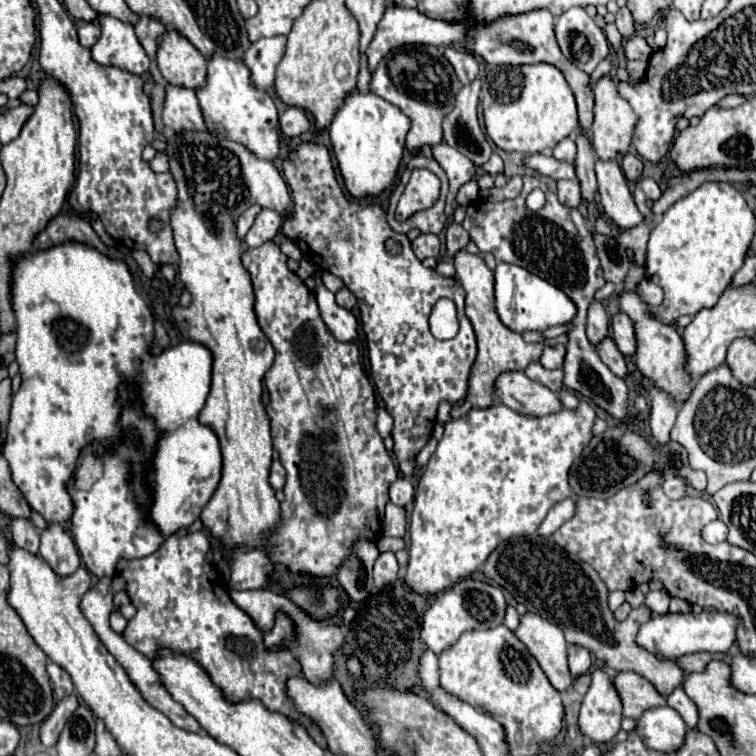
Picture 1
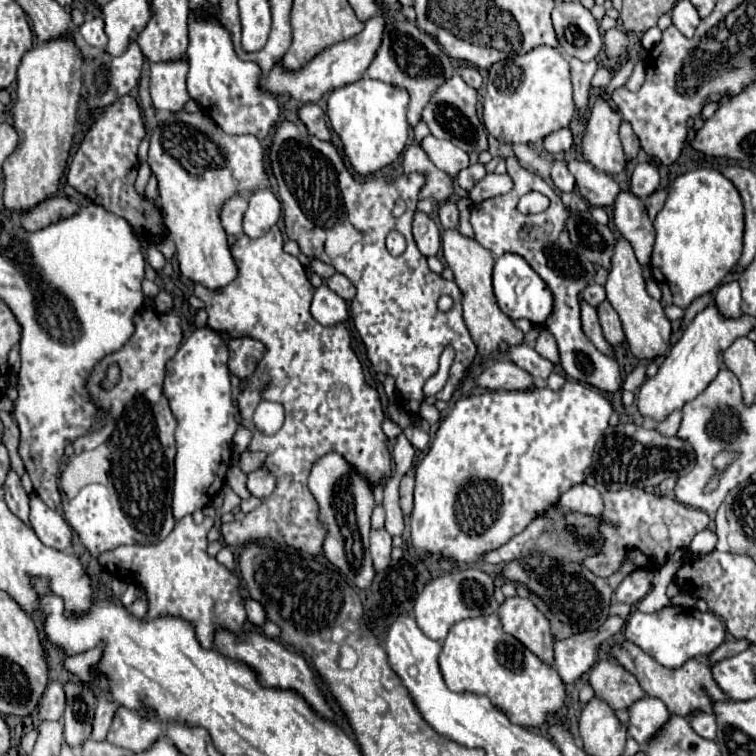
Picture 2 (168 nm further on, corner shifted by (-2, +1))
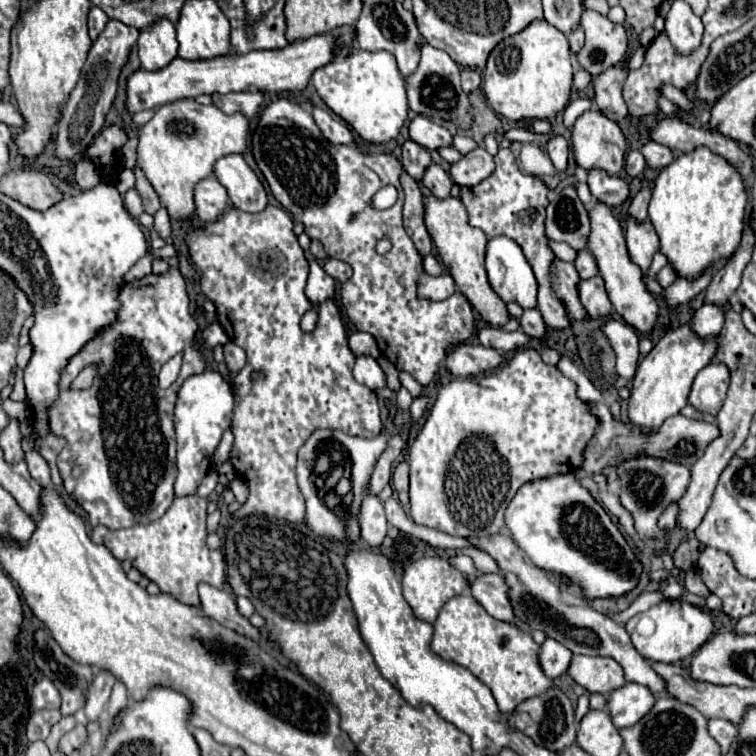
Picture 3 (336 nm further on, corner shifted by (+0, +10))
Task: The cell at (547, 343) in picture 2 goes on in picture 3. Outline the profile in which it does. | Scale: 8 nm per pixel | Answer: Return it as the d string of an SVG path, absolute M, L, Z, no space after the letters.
M536 308L524 310L524 316L520 318L520 326L532 338L544 338L546 334L546 324L542 320L542 314Z

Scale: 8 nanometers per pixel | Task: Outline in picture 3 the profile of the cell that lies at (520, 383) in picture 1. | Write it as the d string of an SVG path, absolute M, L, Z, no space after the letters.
M460 344L448 354L446 368L454 376L468 378L468 376L478 376L482 372L490 372L490 370L498 368L502 362L506 362L506 358L500 352L496 352L494 348Z

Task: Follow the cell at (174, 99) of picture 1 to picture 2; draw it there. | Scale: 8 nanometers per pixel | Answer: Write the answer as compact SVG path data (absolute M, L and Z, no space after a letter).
M186 59L150 63L150 95L154 107L166 111L180 111L190 99L186 89Z

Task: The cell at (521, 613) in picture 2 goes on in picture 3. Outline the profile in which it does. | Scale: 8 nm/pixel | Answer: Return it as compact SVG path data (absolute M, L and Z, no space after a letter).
M484 574L472 580L472 596L484 606L484 610L502 622L514 622L514 610L508 596L510 588L502 574Z

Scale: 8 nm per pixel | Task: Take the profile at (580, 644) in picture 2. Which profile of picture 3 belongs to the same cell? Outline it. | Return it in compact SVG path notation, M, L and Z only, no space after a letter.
M546 638L542 648L540 648L540 656L538 658L540 658L542 670L550 678L558 678L558 676L562 676L568 670L574 654L564 644L556 642L554 638Z

